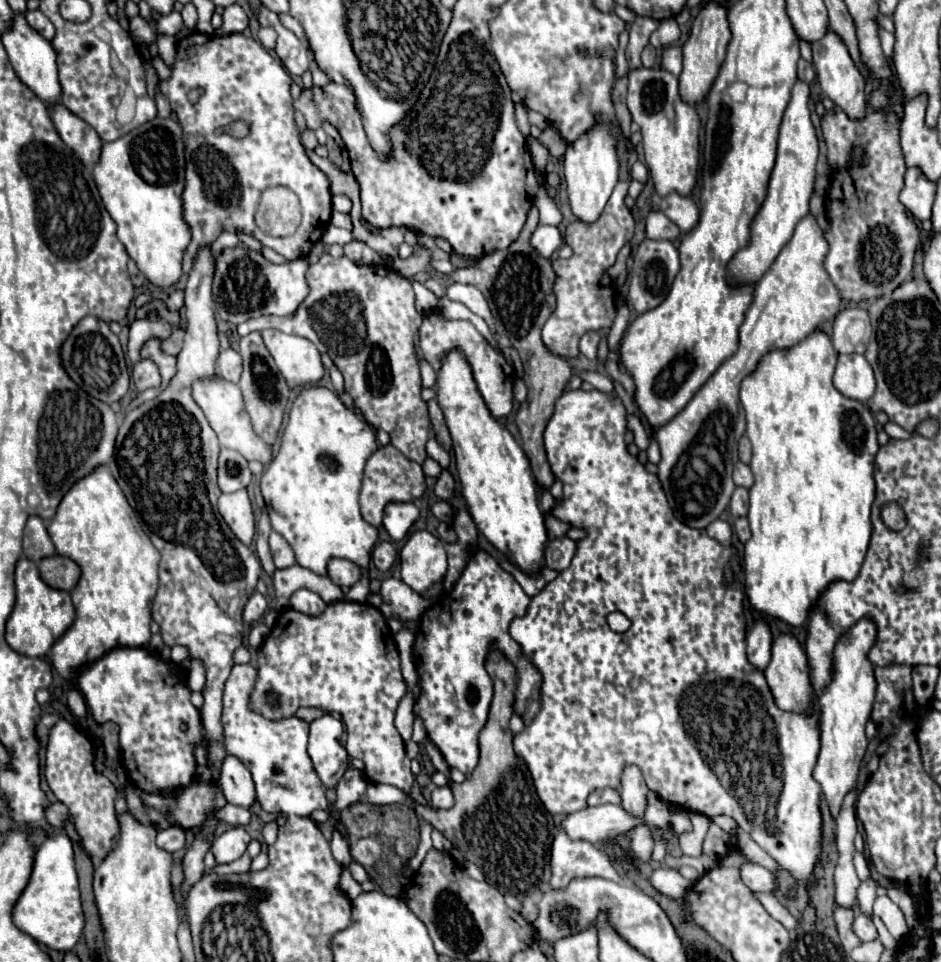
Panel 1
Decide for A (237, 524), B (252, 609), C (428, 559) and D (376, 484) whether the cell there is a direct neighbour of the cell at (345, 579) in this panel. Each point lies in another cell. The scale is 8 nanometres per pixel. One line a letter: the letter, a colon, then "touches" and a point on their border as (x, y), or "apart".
A: apart
B: apart
C: apart
D: apart

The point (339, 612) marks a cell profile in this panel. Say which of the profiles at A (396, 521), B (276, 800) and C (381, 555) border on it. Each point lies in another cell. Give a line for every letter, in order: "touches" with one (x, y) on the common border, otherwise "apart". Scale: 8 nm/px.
A: apart
B: touches (258, 711)
C: apart

